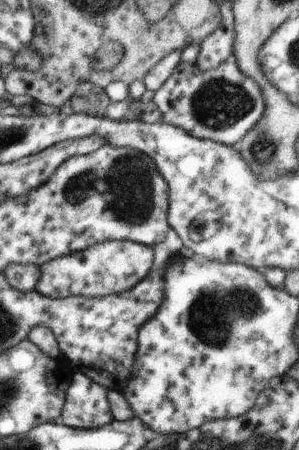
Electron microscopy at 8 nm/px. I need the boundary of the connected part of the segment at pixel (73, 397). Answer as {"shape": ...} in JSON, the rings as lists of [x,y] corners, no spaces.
{"shape":[[[75,372],[62,407],[63,423],[70,428],[93,429],[114,419],[106,398],[107,388]]]}

